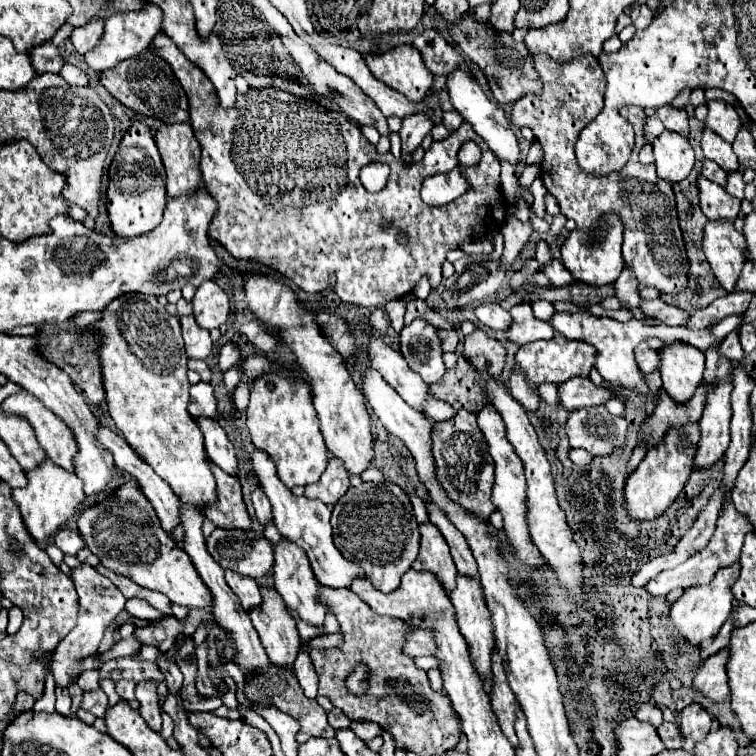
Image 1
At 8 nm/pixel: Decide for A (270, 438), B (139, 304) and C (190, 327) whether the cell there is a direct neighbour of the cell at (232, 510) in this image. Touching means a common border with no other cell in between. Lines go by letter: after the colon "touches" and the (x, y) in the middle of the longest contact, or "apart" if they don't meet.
A: apart
B: touches (216, 486)
C: apart

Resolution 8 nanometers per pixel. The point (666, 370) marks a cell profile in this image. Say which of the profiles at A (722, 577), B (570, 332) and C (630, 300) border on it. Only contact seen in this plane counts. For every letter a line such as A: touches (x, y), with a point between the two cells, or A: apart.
A: apart
B: touches (688, 344)
C: apart

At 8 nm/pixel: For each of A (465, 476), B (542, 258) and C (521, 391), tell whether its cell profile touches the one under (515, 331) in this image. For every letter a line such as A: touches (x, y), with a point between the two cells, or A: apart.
A: apart
B: apart
C: apart

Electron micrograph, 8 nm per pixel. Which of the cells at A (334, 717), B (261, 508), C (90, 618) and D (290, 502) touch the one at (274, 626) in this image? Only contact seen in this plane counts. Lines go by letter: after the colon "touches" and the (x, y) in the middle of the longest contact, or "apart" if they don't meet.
A: apart
B: apart
C: apart
D: apart

